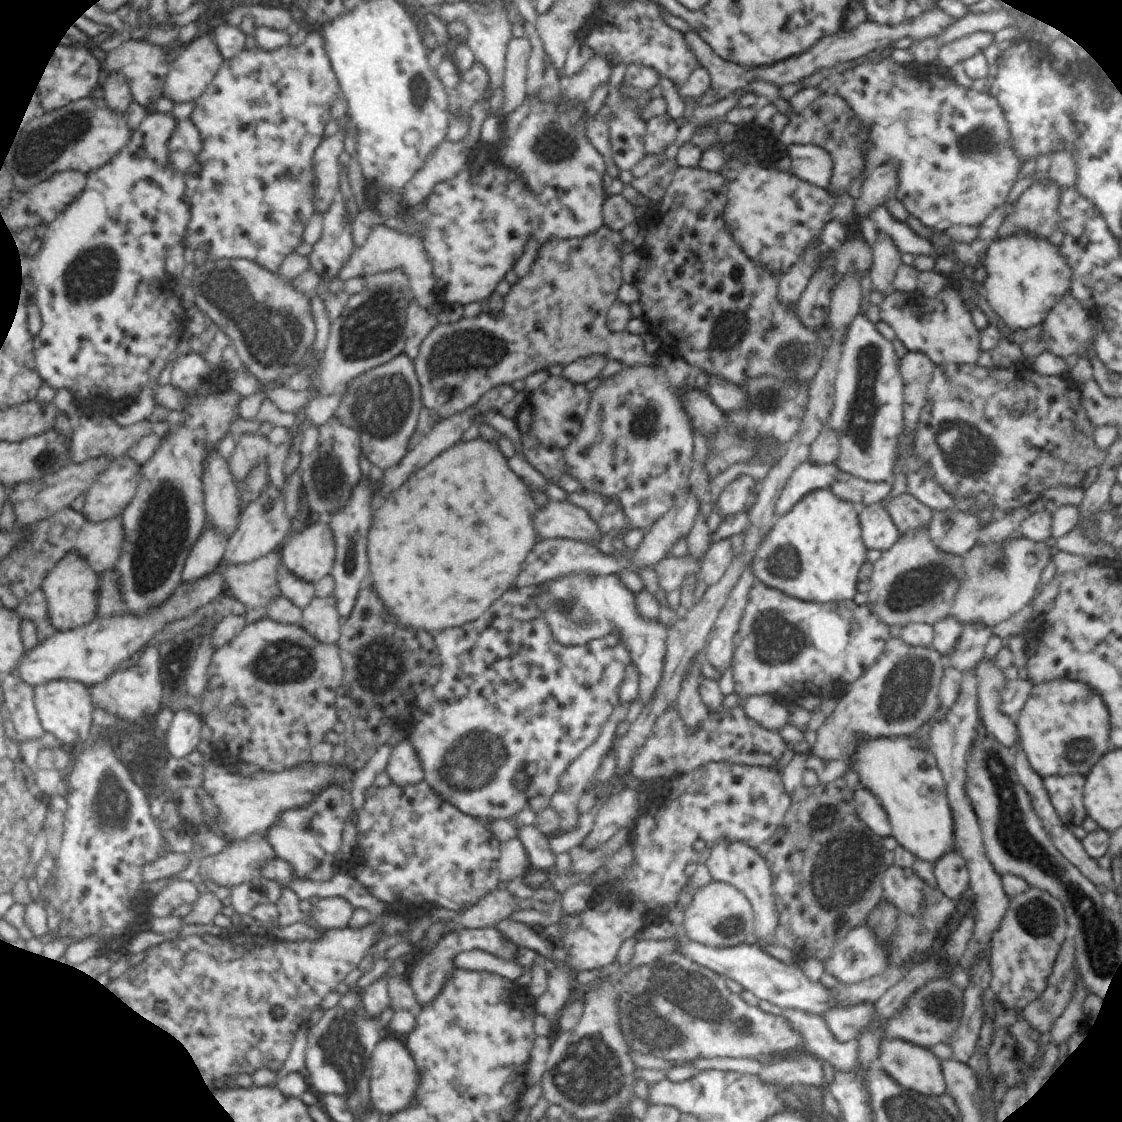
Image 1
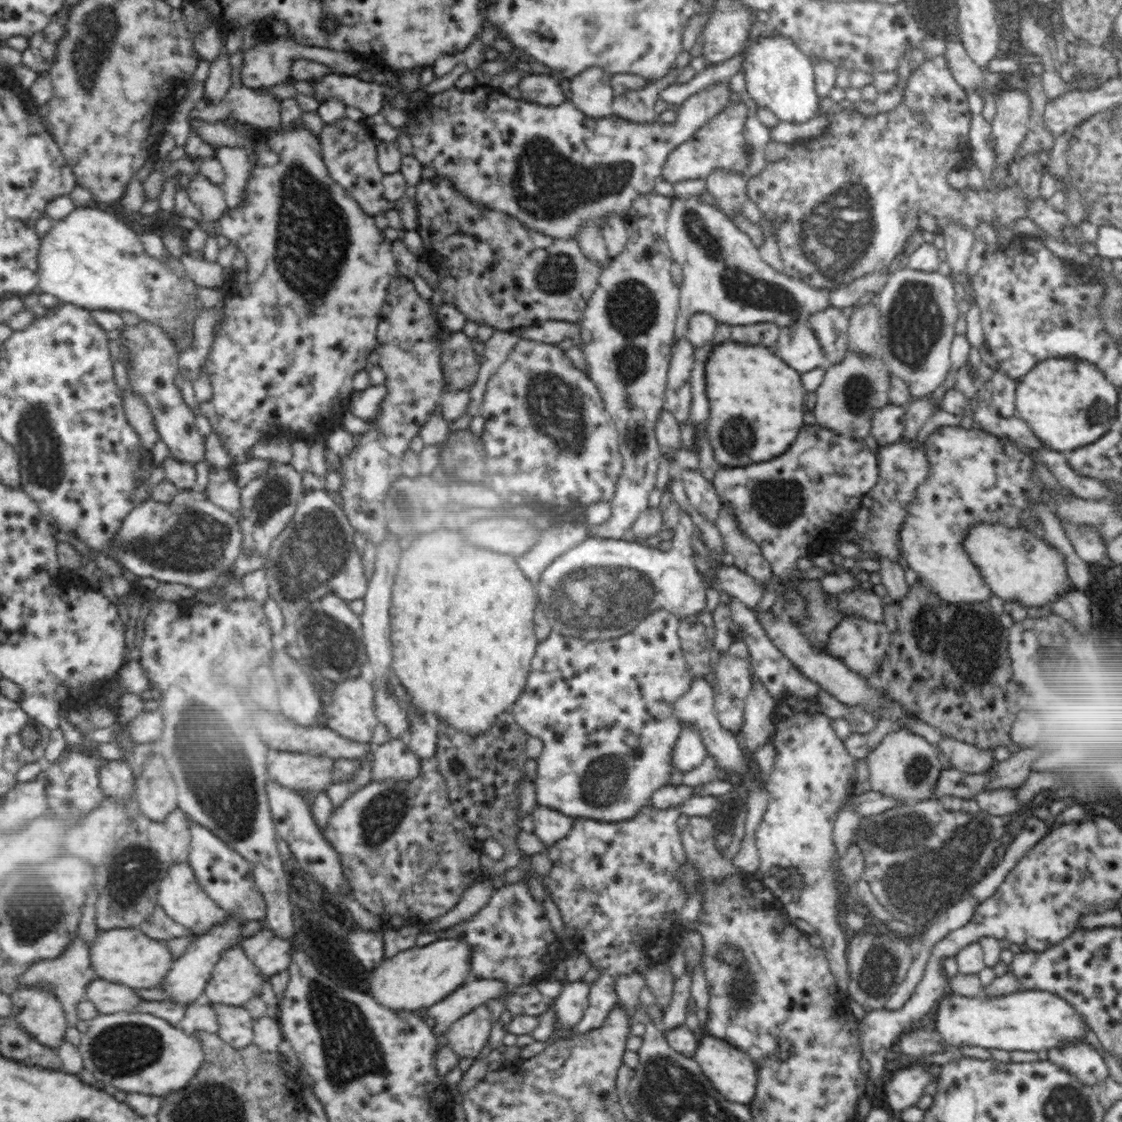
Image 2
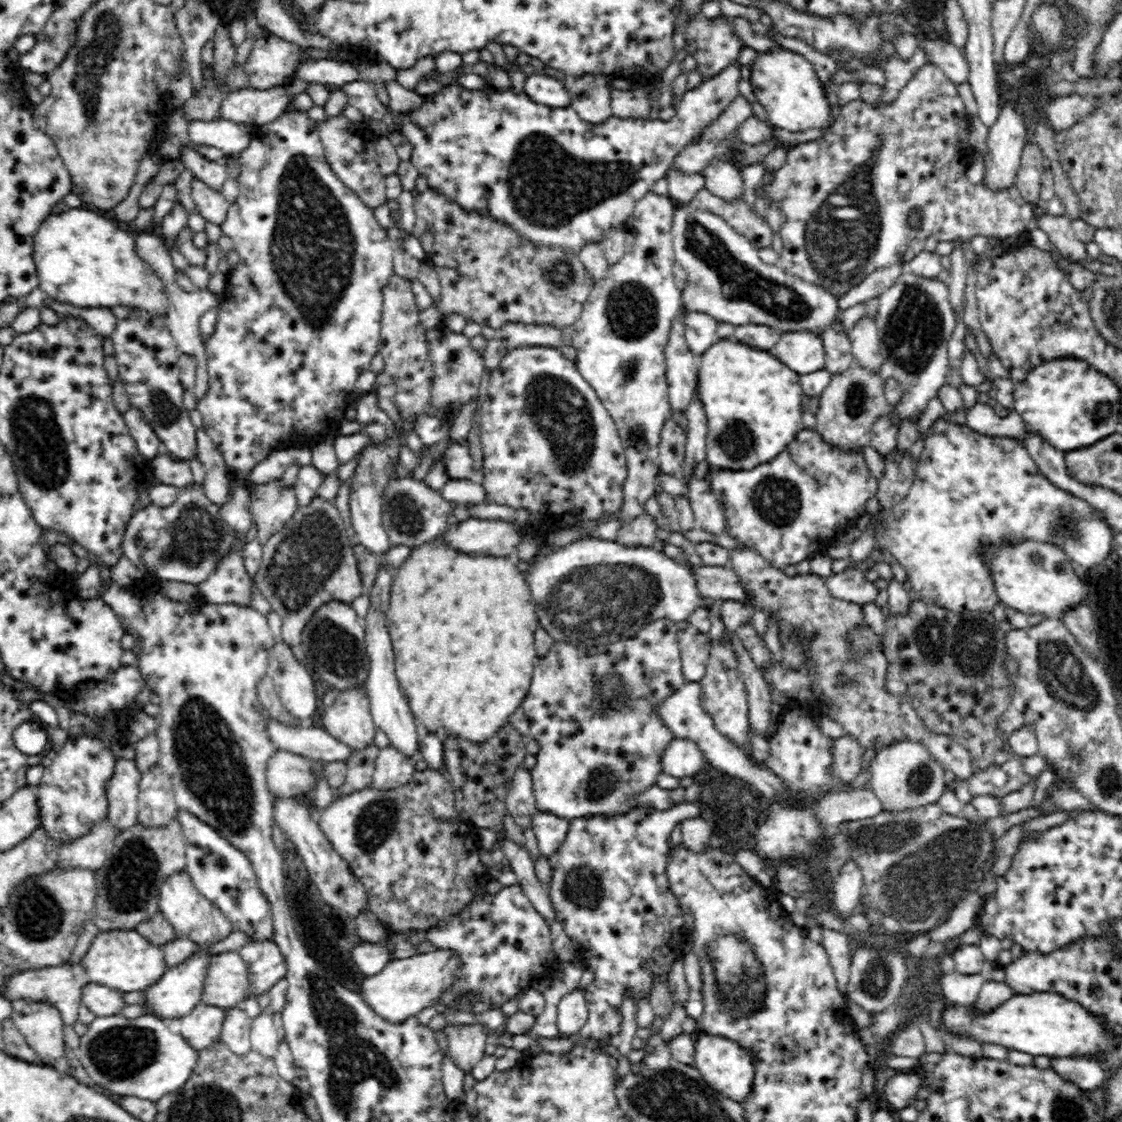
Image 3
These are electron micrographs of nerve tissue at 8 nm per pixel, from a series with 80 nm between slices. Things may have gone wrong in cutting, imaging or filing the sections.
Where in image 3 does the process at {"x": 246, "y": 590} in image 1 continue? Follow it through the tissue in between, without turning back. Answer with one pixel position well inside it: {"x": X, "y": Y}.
{"x": 289, "y": 775}

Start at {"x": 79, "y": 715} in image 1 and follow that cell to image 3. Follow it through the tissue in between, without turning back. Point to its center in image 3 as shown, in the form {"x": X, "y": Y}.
{"x": 227, "y": 982}

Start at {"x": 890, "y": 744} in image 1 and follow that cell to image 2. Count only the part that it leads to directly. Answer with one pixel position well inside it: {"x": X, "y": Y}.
{"x": 1021, "y": 568}

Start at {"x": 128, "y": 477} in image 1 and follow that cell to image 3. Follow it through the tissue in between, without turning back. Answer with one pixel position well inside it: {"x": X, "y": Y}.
{"x": 157, "y": 807}

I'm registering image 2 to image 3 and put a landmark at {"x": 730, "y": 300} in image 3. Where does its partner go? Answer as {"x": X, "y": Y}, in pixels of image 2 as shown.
{"x": 730, "y": 300}

